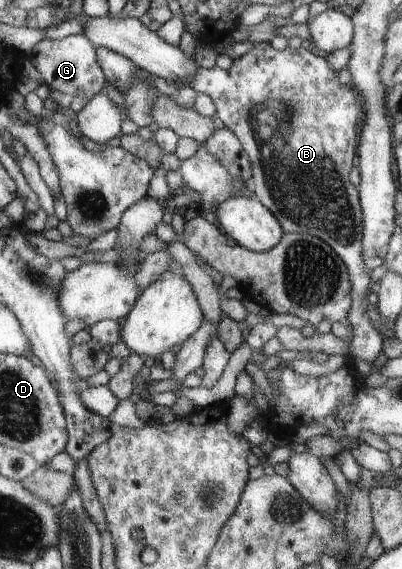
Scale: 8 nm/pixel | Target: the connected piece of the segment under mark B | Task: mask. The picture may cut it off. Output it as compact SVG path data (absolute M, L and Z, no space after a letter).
M257 42L246 55L239 59L234 59L232 67L227 71L215 66L212 69L198 68L196 75L192 77L190 85L199 93L208 94L214 101L216 109L215 118L220 119L221 123L224 123L225 127L228 127L230 131L238 137L241 145L246 151L250 162L252 163L252 177L251 181L254 182L255 197L264 203L264 207L268 207L268 210L276 217L280 227L284 233L290 234L305 234L315 236L322 239L339 257L340 260L346 265L348 269L349 279L352 285L352 309L348 313L346 323L351 326L354 335L348 342L353 357L359 357L362 361L368 361L368 363L374 363L375 358L382 352L382 345L384 345L380 333L374 331L370 325L370 317L366 313L366 295L369 294L368 286L370 286L371 273L366 271L364 263L362 263L362 211L360 207L359 196L357 193L357 187L354 187L349 179L349 173L352 167L354 167L354 157L358 153L358 141L360 139L360 131L364 125L364 119L366 119L366 111L364 111L364 101L360 97L360 93L356 87L352 84L342 84L339 81L338 71L334 71L323 54L319 54L316 50L306 50L302 47L299 49L291 49L289 46L284 51L276 51L274 47L269 43Z

